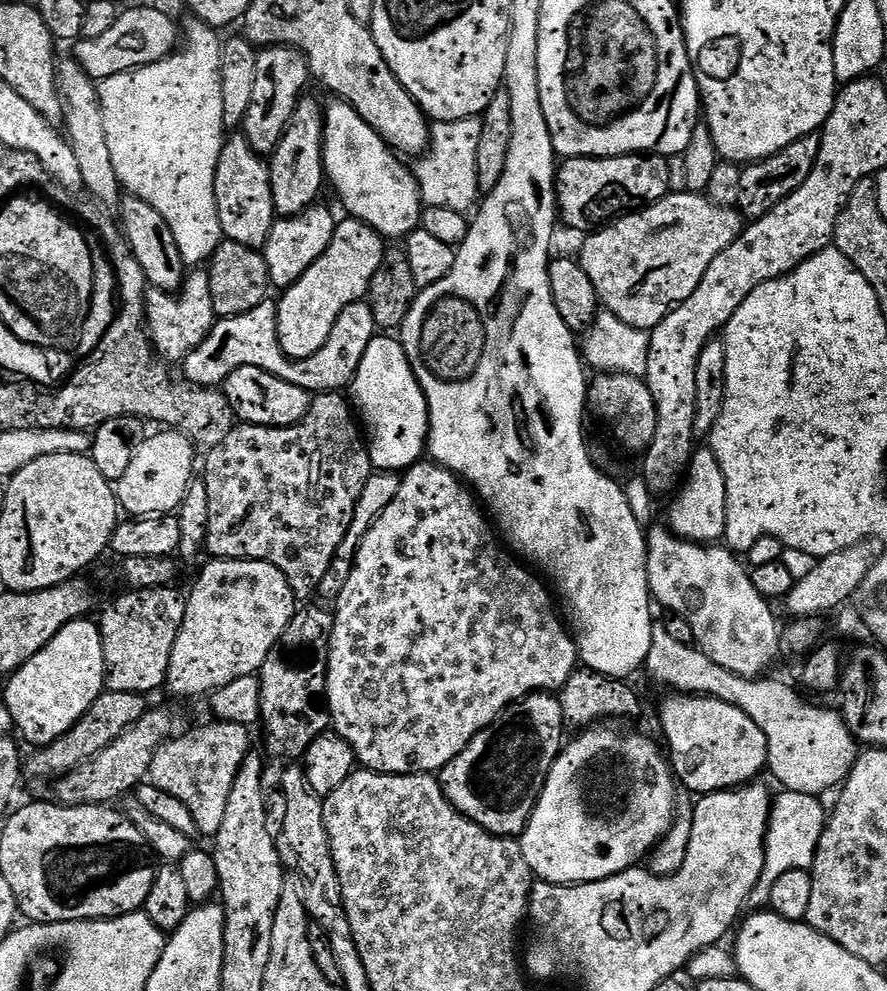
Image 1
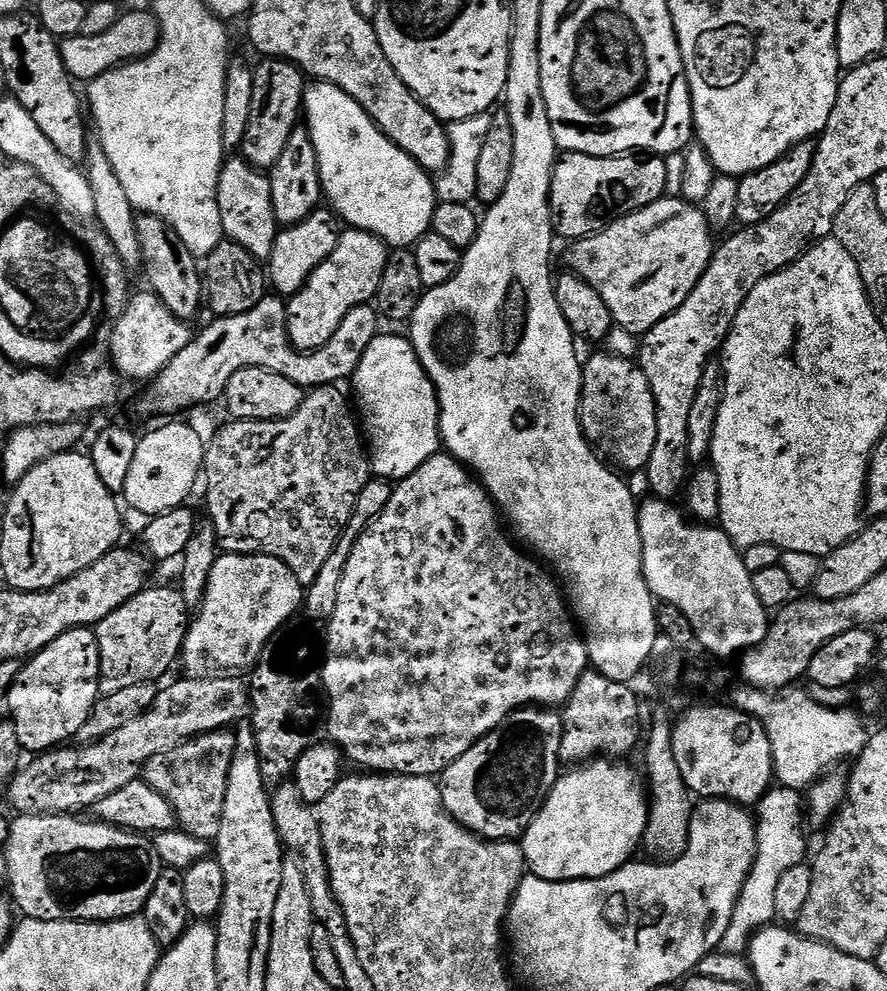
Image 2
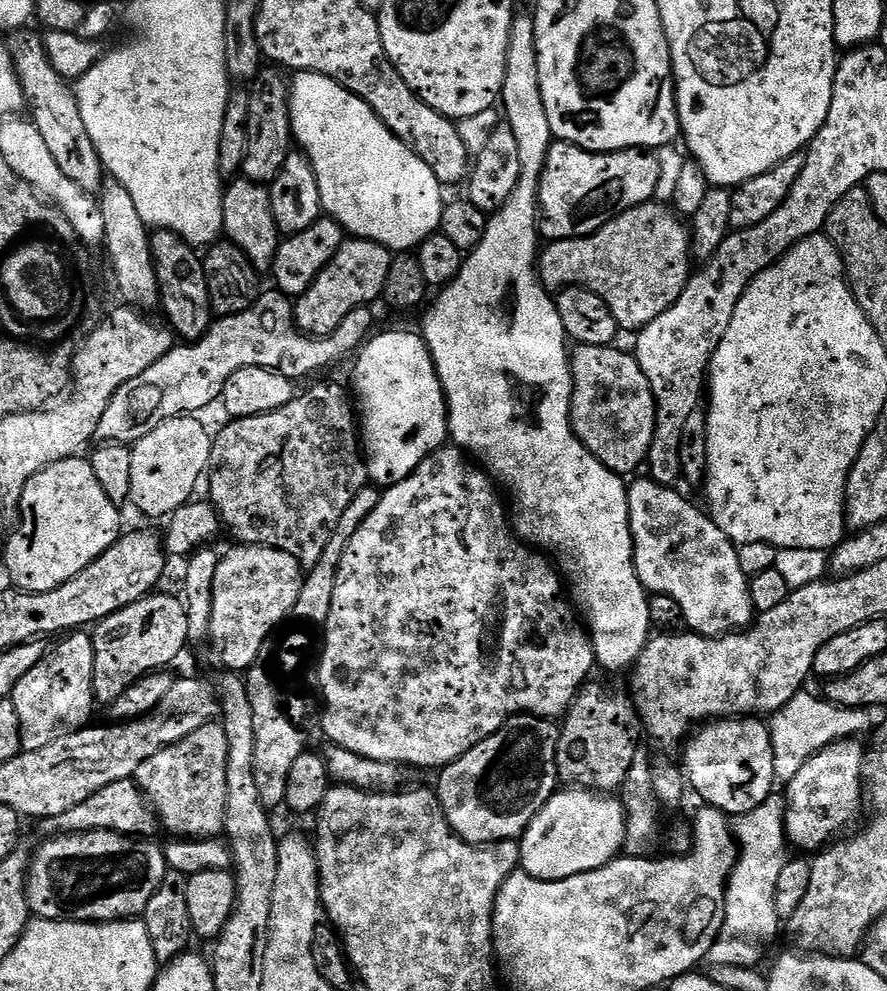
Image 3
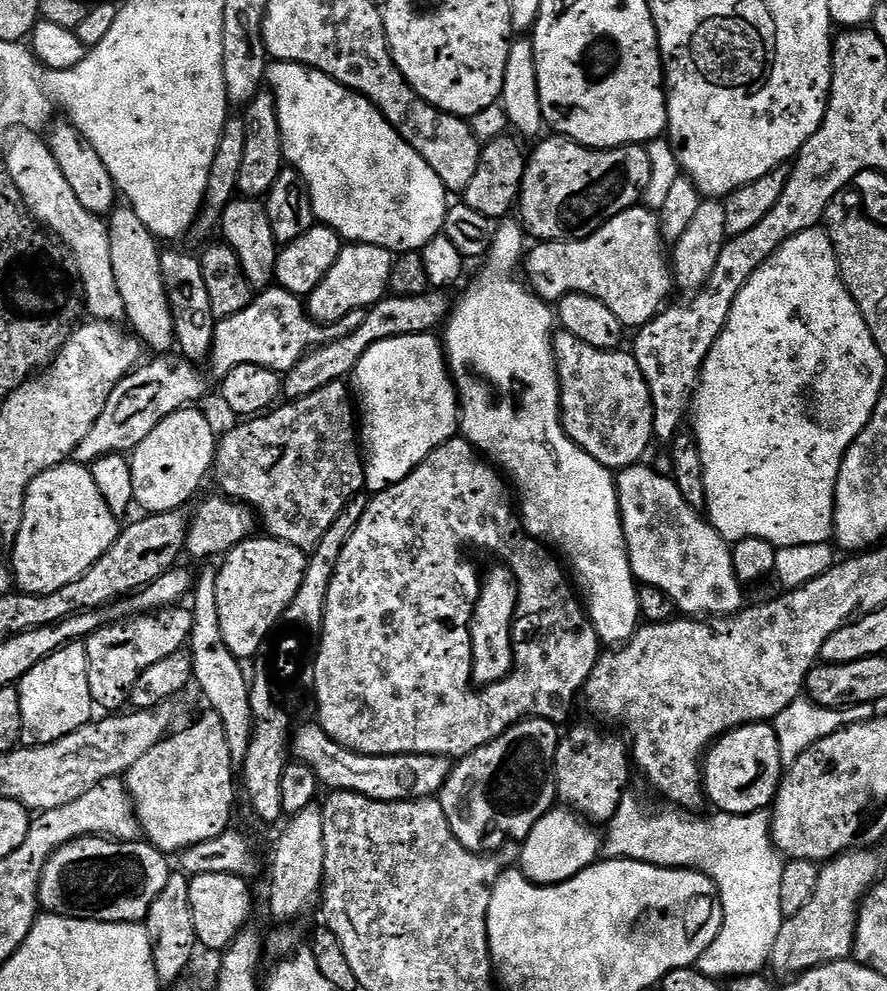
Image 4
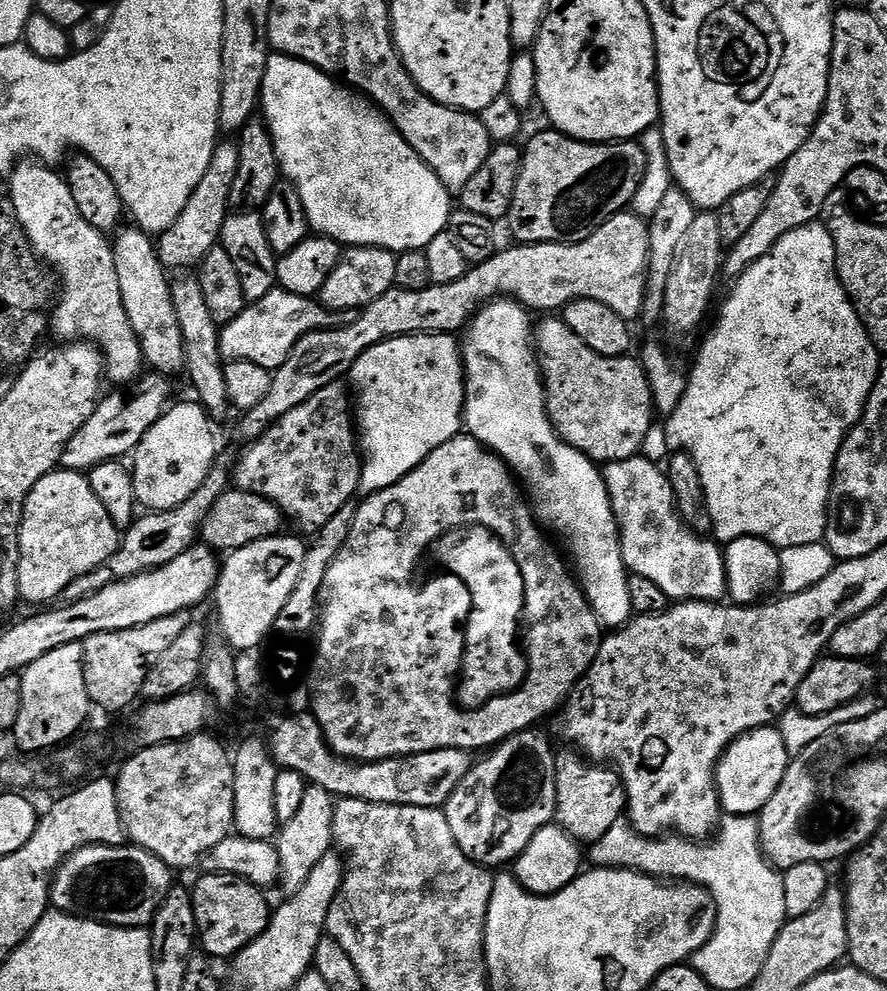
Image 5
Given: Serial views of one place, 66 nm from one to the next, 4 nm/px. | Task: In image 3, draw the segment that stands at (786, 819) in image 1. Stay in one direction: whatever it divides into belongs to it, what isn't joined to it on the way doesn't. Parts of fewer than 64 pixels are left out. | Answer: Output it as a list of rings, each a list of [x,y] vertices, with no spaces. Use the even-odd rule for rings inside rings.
[[[773,794],[766,798],[766,802],[762,802],[762,806],[758,806],[758,810],[750,810],[744,816],[735,817],[734,835],[738,841],[738,859],[724,895],[724,925],[706,957],[712,968],[757,967],[761,963],[759,960],[767,954],[776,931],[779,928],[781,931],[778,910],[774,910],[774,889],[778,883],[778,874],[782,874],[790,859],[788,834],[784,829],[785,807],[785,797]]]

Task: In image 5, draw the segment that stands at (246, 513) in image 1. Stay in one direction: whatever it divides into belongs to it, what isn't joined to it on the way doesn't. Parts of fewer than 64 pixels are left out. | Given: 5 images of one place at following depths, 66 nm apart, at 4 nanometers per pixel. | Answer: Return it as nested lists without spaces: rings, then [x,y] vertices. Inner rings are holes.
[[[337,382],[330,386],[322,386],[302,406],[290,410],[282,419],[273,424],[266,434],[251,441],[248,448],[234,464],[234,484],[244,492],[258,494],[262,498],[272,500],[279,506],[289,521],[292,520],[301,528],[301,533],[315,534],[320,531],[346,502],[354,499],[360,492],[360,470],[362,452],[358,447],[358,432],[354,427],[354,400],[347,387]]]

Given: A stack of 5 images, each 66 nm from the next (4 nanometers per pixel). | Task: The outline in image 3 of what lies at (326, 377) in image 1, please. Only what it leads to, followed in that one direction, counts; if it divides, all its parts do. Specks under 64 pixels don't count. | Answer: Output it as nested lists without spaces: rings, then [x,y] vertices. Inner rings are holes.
[[[279,290],[261,291],[260,297],[242,314],[221,316],[213,323],[200,340],[195,342],[180,342],[166,353],[150,370],[142,370],[138,378],[130,378],[110,398],[106,406],[106,414],[102,414],[102,422],[98,422],[96,440],[100,442],[115,442],[118,444],[133,445],[136,441],[146,438],[150,430],[154,430],[164,420],[175,416],[200,414],[203,408],[208,408],[212,403],[219,401],[224,394],[224,383],[243,368],[269,368],[280,372],[294,382],[300,382],[303,376],[312,376],[319,368],[327,366],[331,360],[340,360],[343,356],[351,357],[373,335],[371,307],[350,310],[346,318],[342,318],[342,326],[328,336],[315,338],[304,335],[296,326],[294,319],[294,304],[289,297]]]

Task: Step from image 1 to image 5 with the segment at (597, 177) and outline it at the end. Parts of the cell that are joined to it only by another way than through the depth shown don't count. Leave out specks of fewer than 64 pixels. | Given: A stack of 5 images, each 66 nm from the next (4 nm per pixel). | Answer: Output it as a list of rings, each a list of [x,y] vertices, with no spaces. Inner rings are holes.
[[[547,131],[538,133],[528,145],[523,145],[520,177],[506,225],[512,231],[513,241],[521,244],[581,244],[611,216],[617,216],[631,205],[646,174],[646,154],[638,142],[587,144],[563,132]]]

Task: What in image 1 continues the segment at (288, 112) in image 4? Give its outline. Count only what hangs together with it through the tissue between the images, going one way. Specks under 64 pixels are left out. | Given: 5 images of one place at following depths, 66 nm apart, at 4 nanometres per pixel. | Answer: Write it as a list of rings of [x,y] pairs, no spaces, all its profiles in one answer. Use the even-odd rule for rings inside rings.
[[[332,102],[324,114],[324,174],[353,220],[366,222],[380,236],[407,238],[420,227],[420,183],[413,169],[389,148],[349,104]]]

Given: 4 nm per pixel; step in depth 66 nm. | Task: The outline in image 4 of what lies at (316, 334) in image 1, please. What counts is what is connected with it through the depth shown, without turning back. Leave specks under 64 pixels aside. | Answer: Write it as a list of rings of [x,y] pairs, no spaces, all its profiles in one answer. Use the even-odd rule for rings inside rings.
[[[345,243],[342,254],[338,254],[338,262],[330,266],[330,274],[326,274],[326,278],[322,278],[322,282],[318,282],[318,286],[314,286],[307,296],[308,317],[323,325],[342,322],[350,310],[367,310],[383,300],[389,295],[388,283],[393,259],[393,253],[382,246]]]

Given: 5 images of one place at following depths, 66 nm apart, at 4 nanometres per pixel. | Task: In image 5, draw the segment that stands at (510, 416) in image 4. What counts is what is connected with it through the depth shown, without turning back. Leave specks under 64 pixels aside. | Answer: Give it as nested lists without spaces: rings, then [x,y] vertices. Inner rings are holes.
[[[501,298],[480,309],[480,313],[468,325],[462,336],[462,424],[467,435],[473,436],[479,444],[496,453],[512,469],[517,481],[526,489],[527,499],[537,521],[549,533],[557,532],[561,542],[568,547],[567,555],[570,560],[572,555],[571,563],[574,565],[578,583],[584,589],[584,597],[590,602],[601,625],[605,629],[615,630],[624,627],[634,615],[630,606],[630,573],[624,564],[624,551],[620,545],[620,527],[616,525],[616,515],[612,509],[603,471],[595,460],[583,456],[577,448],[561,440],[552,425],[552,419],[548,416],[544,377],[540,371],[538,348],[534,343],[534,320],[532,324],[531,318],[533,319],[529,309],[523,304],[519,304],[517,300]]]

